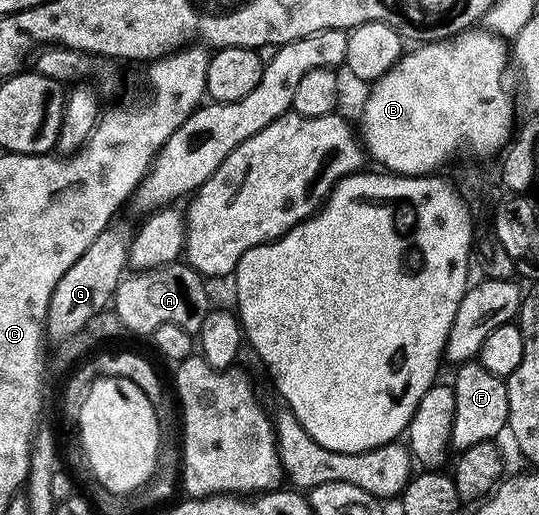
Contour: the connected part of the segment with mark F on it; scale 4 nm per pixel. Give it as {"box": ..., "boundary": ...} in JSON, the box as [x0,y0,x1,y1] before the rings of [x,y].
{"box":[451,360,509,451],"boundary":[[[478,360],[462,363],[453,381],[455,392],[455,411],[451,425],[451,446],[456,451],[473,448],[473,444],[498,439],[498,434],[508,429],[509,396],[507,383],[489,372]]]}

